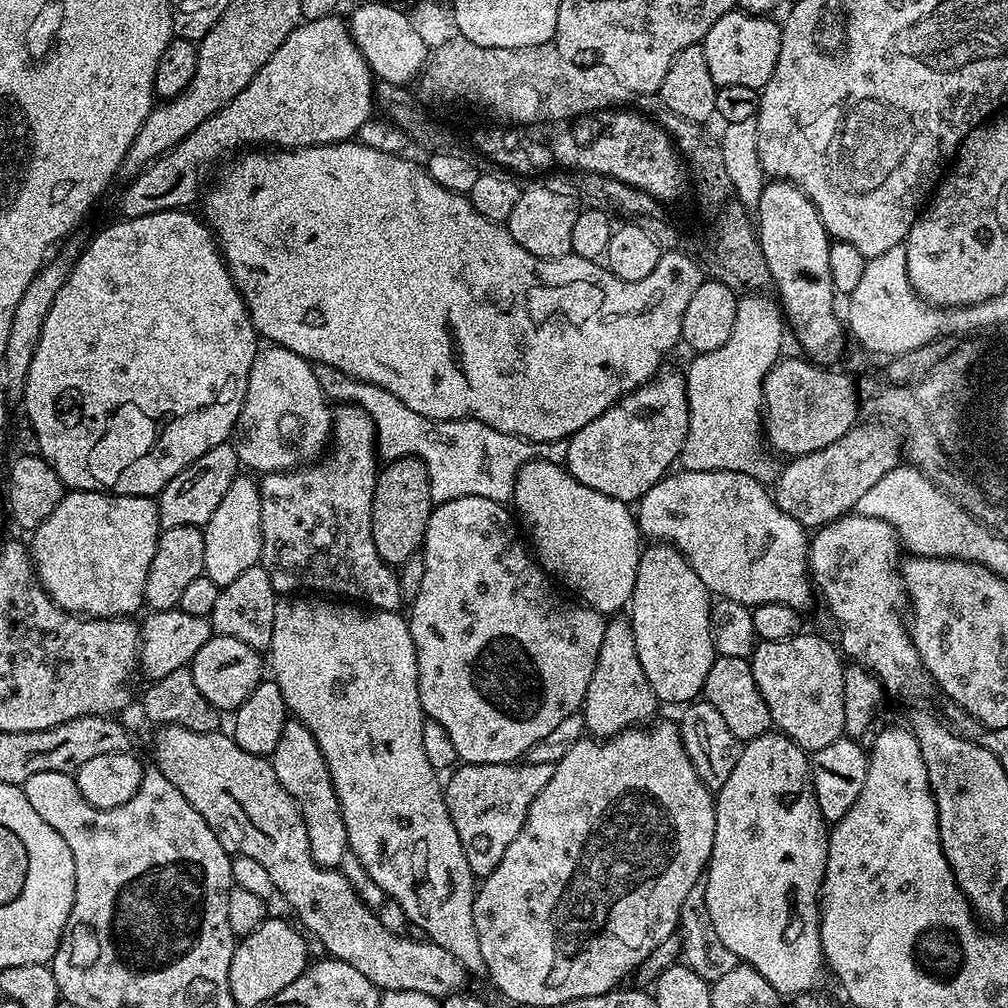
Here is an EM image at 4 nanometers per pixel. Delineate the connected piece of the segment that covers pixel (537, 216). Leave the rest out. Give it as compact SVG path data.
M536 184L533 188L525 187L521 191L506 227L514 242L522 246L522 250L534 254L539 260L557 260L572 255L570 238L580 211L582 204L579 204L570 193L563 192L560 188L551 188L548 184Z

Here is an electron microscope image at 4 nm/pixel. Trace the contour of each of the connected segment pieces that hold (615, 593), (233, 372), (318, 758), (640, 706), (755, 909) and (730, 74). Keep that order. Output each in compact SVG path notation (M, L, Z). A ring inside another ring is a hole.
M533 458L522 466L522 470L518 470L511 503L516 504L515 515L526 533L530 548L532 543L531 551L535 559L549 577L557 581L560 579L569 588L569 593L577 592L572 594L598 613L616 614L619 613L616 612L619 608L629 607L638 574L642 533L639 524L636 523L633 509L628 509L631 507L625 501L610 498L610 494L602 494L590 486L582 486L582 482L571 476L563 463Z
M171 208L165 212L155 212L154 214L146 214L145 216L120 218L120 221L118 221L117 224L112 224L109 228L102 229L101 232L89 242L88 249L86 249L85 252L77 258L76 265L74 263L71 265L68 274L68 281L62 286L62 290L58 290L58 298L54 298L54 306L50 306L50 314L46 314L46 322L42 326L42 338L38 338L38 350L34 350L34 358L30 362L28 377L24 379L22 401L24 400L24 412L28 415L29 422L32 423L29 424L30 431L32 431L36 436L35 445L38 449L39 455L44 457L44 461L46 461L51 468L53 468L55 464L58 464L58 466L60 466L60 469L58 470L62 470L62 472L66 470L66 472L64 472L64 476L66 476L66 478L70 476L70 452L82 452L80 448L76 448L76 446L78 446L76 442L84 442L84 440L78 440L78 436L70 434L72 430L68 428L68 424L74 424L74 420L80 420L80 418L82 418L82 412L84 412L84 418L92 418L92 424L100 424L100 420L106 416L106 412L108 412L110 408L114 408L114 406L118 406L118 404L120 404L120 408L122 408L122 406L126 406L126 404L122 404L122 402L128 402L128 400L130 400L130 402L134 400L138 406L144 406L144 408L148 408L148 410L150 410L150 408L154 408L152 412L168 412L168 416L170 416L170 428L150 428L150 426L146 426L146 428L144 428L144 430L152 430L152 440L150 440L150 444L146 442L146 458L144 458L142 462L136 462L136 496L155 497L167 486L170 482L170 478L174 478L182 469L186 466L190 466L190 462L194 462L198 458L202 458L202 454L206 454L206 450L214 450L214 446L225 443L225 441L233 435L236 422L238 420L238 414L242 410L242 402L246 398L246 386L248 385L248 379L250 378L250 366L254 362L254 358L256 357L256 353L258 351L258 343L256 344L256 340L258 341L258 333L256 327L252 325L252 319L248 313L248 307L245 306L244 299L240 296L240 291L236 288L236 284L232 281L232 276L228 273L228 268L224 264L224 258L221 253L220 246L216 243L216 237L212 229L208 227L207 223L205 223L205 221L201 219L197 213L196 216L192 213L192 210ZM60 412L68 412L68 422L66 422L66 424L62 422Z
M290 718L282 726L282 734L278 738L278 746L274 746L272 769L278 774L278 782L294 798L302 818L306 822L306 838L310 838L310 854L320 868L339 869L342 854L348 847L346 826L342 822L342 810L332 789L332 779L326 758L310 730L301 720Z
M612 618L605 623L602 650L598 654L594 674L590 674L590 686L586 686L582 709L586 729L596 738L617 736L627 728L647 725L657 715L656 695L646 678L646 670L642 670L642 662L638 662L632 621L628 618L616 619L620 618Z
M770 730L758 738L747 741L734 766L734 774L726 778L724 785L715 793L714 799L716 802L716 833L714 834L712 857L708 860L703 886L706 894L706 910L710 910L710 922L714 922L714 930L718 933L718 938L722 938L723 944L736 955L737 961L758 970L758 974L762 974L762 978L766 978L766 982L770 982L770 986L774 986L776 992L781 994L815 993L816 987L824 980L824 972L826 976L824 951L820 941L820 887L826 874L830 828L822 818L822 810L818 810L818 802L812 789L809 753L779 730Z
M733 10L722 14L703 38L706 66L710 66L710 78L717 86L750 86L763 90L766 82L778 66L778 54L782 46L781 25L772 21L771 15L752 16L748 12Z

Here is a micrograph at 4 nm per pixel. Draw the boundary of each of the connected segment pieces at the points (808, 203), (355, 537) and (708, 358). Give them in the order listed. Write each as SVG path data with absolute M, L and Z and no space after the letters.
M773 179L765 183L762 190L758 215L762 254L772 275L774 291L780 295L779 305L790 317L797 342L804 347L803 355L814 364L835 365L835 360L844 352L846 328L841 317L840 320L836 317L836 304L832 301L837 290L830 278L830 237L820 211L797 184Z
M344 402L333 411L330 451L327 456L328 460L321 459L286 472L269 472L259 477L262 502L260 564L266 574L270 574L270 584L278 594L327 594L332 598L343 598L348 602L378 608L381 612L397 611L402 604L399 575L394 571L393 565L379 556L371 533L378 449L376 427L364 408Z
M741 295L736 302L734 330L730 330L730 338L726 338L718 350L693 355L693 360L686 367L690 426L679 463L689 472L741 472L750 474L765 486L771 485L778 475L777 457L766 447L763 384L768 371L781 359L780 347L784 344L786 320L781 309L775 303L772 305L766 296Z

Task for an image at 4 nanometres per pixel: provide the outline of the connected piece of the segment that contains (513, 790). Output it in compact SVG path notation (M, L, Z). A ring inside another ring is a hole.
M513 762L510 764L465 764L451 773L452 776L443 785L444 801L448 807L450 818L454 822L454 830L458 830L458 842L462 842L462 854L466 854L466 862L470 866L473 877L489 876L496 869L498 862L502 862L502 854L506 854L506 846L518 838L522 826L526 822L526 814L538 798L542 786L550 782L553 765L534 765L527 762Z

